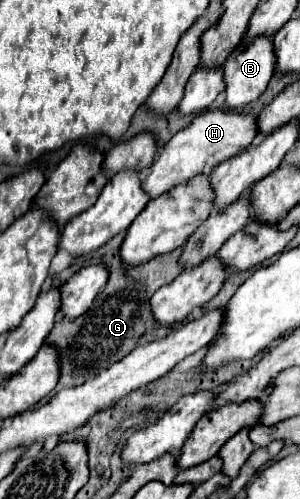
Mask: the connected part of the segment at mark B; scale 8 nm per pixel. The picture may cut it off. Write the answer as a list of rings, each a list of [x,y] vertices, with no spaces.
[[[268,37],[254,39],[252,43],[248,43],[244,47],[240,45],[238,49],[234,49],[232,55],[228,55],[226,63],[222,65],[222,75],[224,75],[224,85],[226,85],[224,87],[226,107],[238,109],[238,107],[244,107],[244,105],[256,101],[266,91],[266,85],[274,75],[274,63],[276,63],[276,57],[274,57],[274,49],[272,49],[272,41]]]

